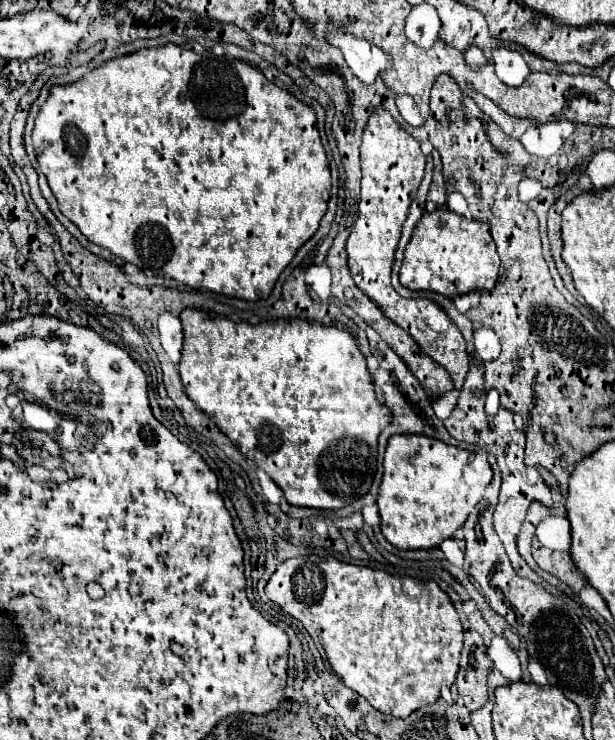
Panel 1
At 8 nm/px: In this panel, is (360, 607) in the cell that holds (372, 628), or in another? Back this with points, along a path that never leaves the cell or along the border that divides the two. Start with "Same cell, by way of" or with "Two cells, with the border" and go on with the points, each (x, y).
Same cell, by way of (366, 618)

